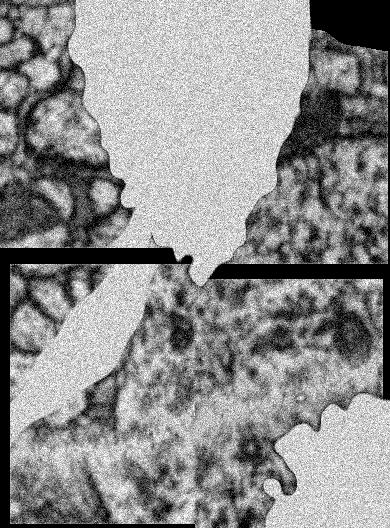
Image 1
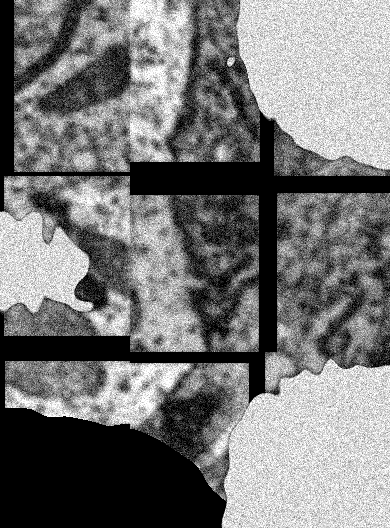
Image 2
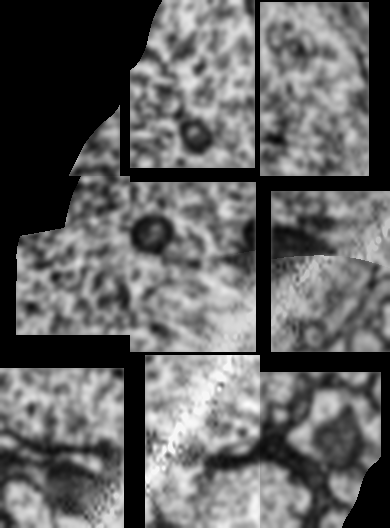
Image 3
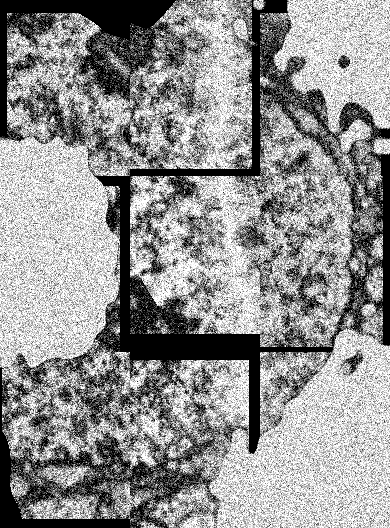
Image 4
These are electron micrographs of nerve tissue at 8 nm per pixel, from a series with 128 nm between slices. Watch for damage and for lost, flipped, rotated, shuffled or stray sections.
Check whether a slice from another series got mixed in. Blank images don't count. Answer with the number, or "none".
2

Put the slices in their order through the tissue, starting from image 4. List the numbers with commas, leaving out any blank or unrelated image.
4, 1, 3

